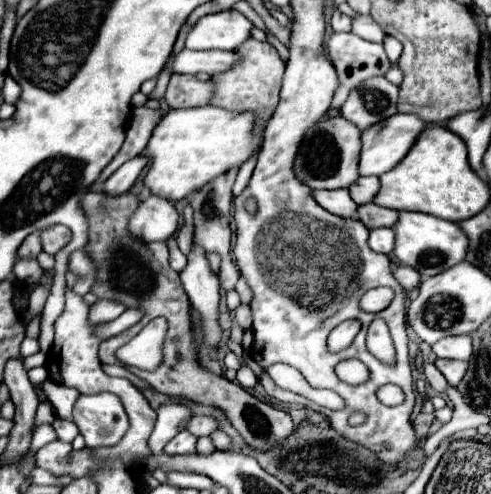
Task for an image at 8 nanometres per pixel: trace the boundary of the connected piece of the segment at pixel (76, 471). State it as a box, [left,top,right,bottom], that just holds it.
[35,440,99,478]

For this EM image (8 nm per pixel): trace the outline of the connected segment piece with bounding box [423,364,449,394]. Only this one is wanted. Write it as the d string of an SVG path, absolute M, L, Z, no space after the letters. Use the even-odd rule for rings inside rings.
M423 364L423 372L425 372L425 378L427 378L427 384L435 390L435 392L445 392L447 390L447 380L443 378L443 374L433 366L433 364Z

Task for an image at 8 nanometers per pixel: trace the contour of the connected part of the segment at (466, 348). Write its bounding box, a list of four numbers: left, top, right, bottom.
[433,336,471,360]

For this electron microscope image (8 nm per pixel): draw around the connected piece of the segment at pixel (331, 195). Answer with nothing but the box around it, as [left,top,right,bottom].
[313,188,357,218]

